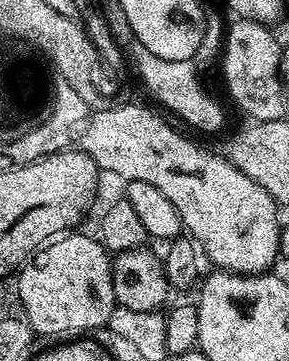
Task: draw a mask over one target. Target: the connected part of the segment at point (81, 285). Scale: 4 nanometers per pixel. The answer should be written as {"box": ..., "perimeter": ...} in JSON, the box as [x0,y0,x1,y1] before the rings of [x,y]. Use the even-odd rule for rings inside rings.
{"box":[16,235,117,337],"perimeter":[[[83,235],[57,243],[57,247],[45,251],[41,259],[30,259],[20,269],[16,281],[21,298],[20,310],[38,336],[73,337],[78,333],[93,333],[96,327],[104,328],[108,324],[117,306],[110,252],[100,240]]]}

